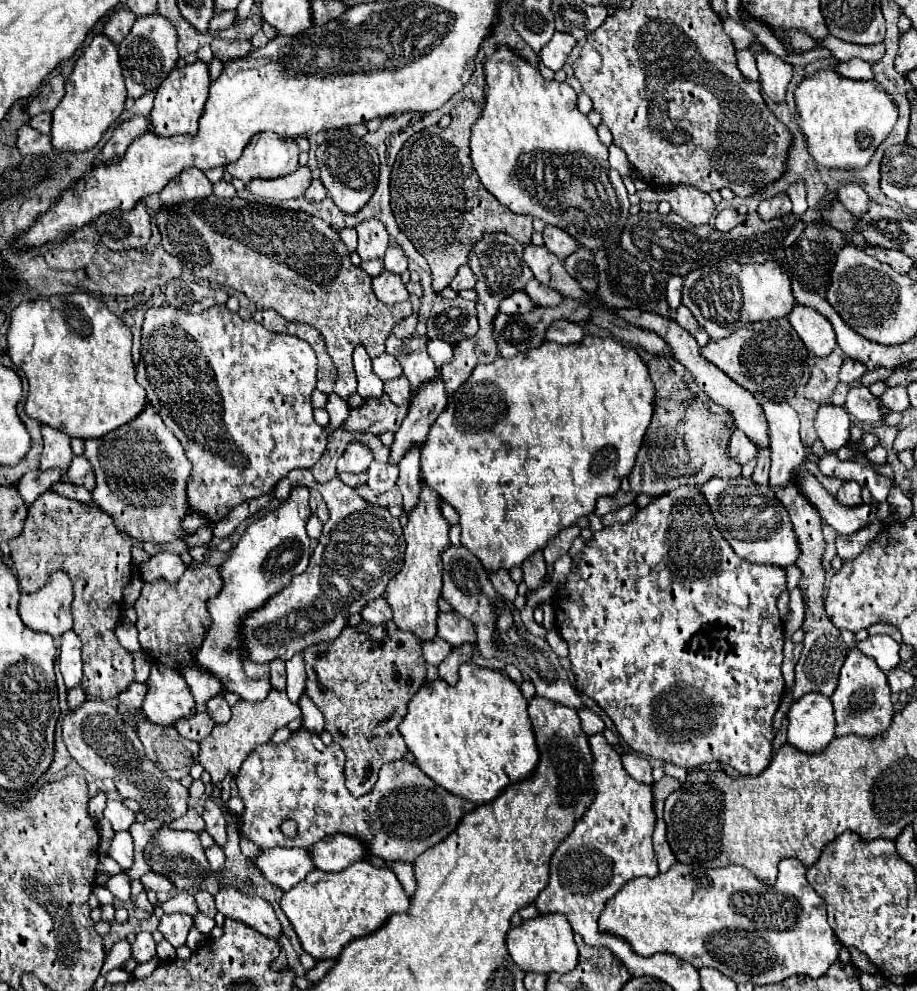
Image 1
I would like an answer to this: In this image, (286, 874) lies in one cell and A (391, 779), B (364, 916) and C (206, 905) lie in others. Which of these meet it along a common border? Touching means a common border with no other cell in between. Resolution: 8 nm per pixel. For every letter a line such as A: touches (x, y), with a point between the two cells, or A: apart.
A: touches (283, 847)
B: touches (299, 882)
C: apart

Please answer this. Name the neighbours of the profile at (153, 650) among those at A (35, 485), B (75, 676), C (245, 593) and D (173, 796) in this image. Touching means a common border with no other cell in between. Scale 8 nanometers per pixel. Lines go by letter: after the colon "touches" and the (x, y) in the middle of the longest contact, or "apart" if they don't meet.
A: apart
B: apart
C: touches (210, 614)
D: apart

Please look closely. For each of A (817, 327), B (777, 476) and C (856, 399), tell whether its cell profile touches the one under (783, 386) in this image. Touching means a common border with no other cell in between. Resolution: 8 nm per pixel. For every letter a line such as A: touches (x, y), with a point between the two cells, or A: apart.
A: touches (798, 336)
B: touches (774, 400)
C: apart

